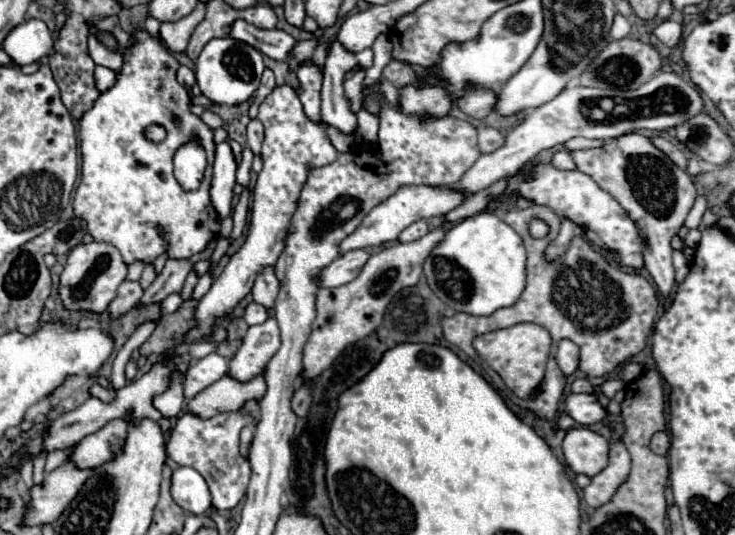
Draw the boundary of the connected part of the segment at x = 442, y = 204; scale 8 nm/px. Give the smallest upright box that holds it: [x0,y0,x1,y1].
[339,185,463,255]

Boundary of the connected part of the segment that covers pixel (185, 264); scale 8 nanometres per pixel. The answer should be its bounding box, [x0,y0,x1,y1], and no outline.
[139,241,215,305]

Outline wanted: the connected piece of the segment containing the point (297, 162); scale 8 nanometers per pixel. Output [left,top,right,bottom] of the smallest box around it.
[181,85,337,339]

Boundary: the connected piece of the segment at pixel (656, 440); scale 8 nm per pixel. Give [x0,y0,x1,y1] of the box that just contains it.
[651,431,671,455]

